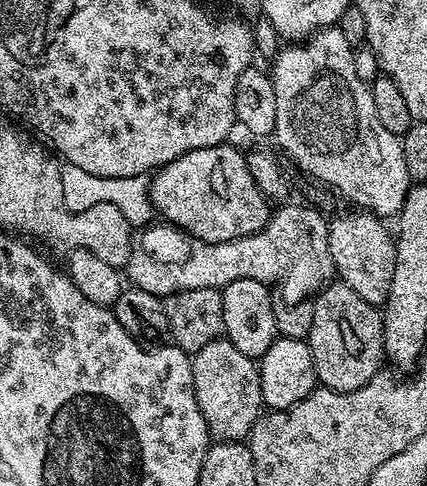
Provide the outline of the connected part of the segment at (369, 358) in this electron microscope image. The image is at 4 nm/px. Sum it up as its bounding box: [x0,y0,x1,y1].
[306,282,385,392]

